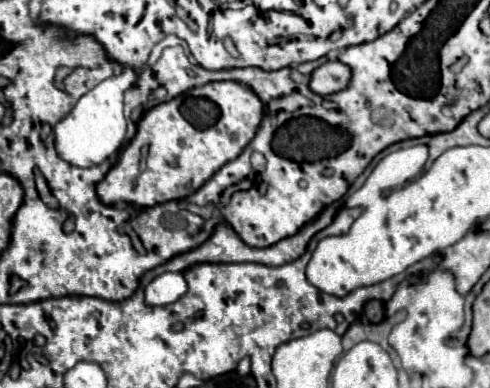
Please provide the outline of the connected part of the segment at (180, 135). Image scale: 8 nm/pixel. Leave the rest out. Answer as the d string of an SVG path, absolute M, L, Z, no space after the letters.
M238 81L192 87L188 93L152 107L142 117L136 137L120 151L118 165L106 173L96 191L106 205L130 203L152 207L164 201L184 199L244 151L254 139L264 115L264 103L258 95Z

